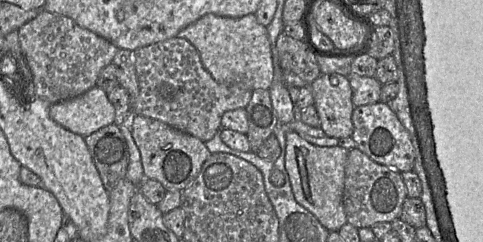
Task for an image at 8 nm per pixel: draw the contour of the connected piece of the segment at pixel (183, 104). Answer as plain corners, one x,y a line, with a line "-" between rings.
173,37
133,51
139,93
132,103
132,115
139,115
166,123
170,127
194,136
202,142
211,140
221,128
223,114
230,110
245,109
253,90
241,85
223,85
213,79
204,68
198,50
187,40

